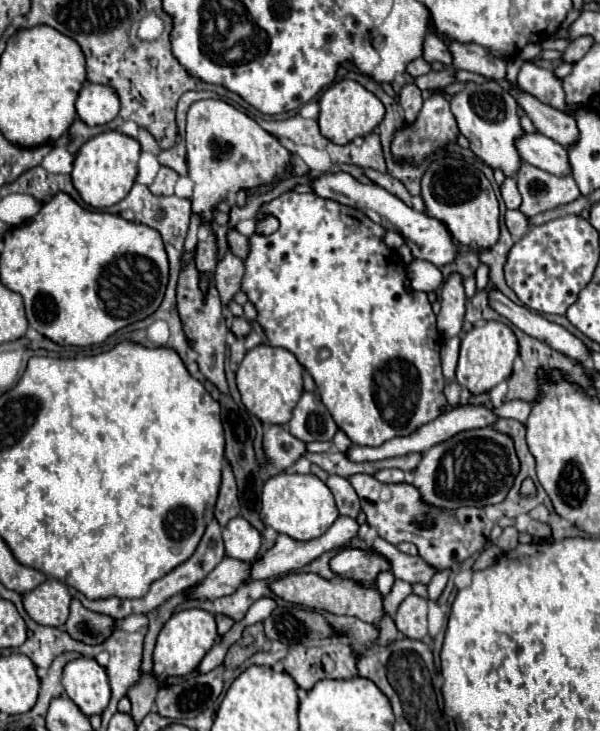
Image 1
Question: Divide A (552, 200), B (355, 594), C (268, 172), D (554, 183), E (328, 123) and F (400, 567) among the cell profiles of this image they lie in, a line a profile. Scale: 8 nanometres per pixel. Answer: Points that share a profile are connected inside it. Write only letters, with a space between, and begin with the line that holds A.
A D
B
C
E
F

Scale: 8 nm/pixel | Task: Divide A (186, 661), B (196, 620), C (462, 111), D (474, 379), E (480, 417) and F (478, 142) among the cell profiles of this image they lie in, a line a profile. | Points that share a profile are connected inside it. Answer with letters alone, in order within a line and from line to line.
A B
C F
D
E

